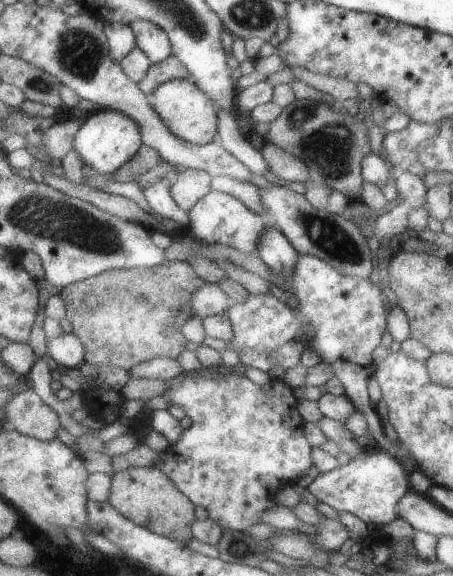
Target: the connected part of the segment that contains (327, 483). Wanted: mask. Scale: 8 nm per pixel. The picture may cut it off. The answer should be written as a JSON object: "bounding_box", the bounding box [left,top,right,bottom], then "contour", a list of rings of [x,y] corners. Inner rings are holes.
{"bounding_box":[308,450,412,524],"contour":[[[386,450],[352,459],[336,470],[319,474],[308,486],[317,500],[328,504],[338,511],[344,510],[356,515],[364,523],[388,524],[399,518],[396,506],[400,499],[412,490],[412,469],[402,460],[392,456]]]}

